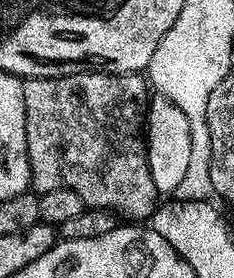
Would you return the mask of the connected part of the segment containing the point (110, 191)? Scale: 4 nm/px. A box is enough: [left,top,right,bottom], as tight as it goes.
[21,72,159,220]

